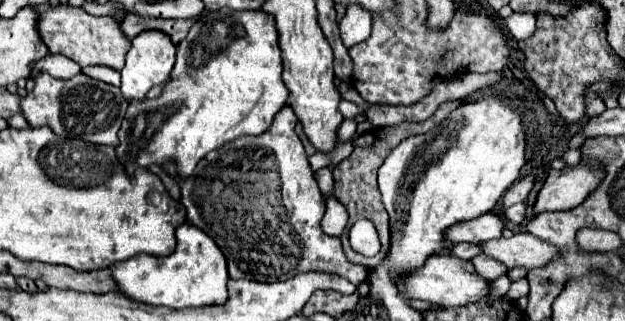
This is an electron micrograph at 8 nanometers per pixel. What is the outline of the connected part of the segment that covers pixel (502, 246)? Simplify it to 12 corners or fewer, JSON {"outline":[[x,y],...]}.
{"outline":[[531,233],[481,243],[509,269],[545,267],[559,249]]}

